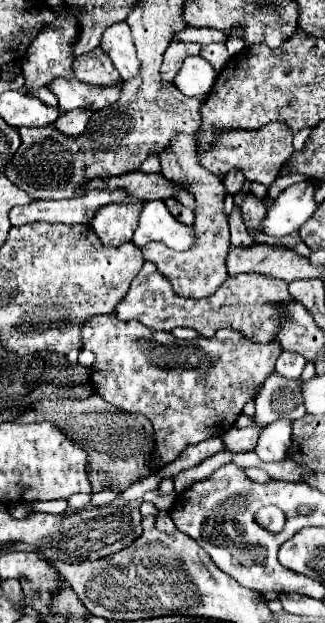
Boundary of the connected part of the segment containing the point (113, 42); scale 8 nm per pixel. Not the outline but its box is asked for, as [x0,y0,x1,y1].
[100,22,140,80]

